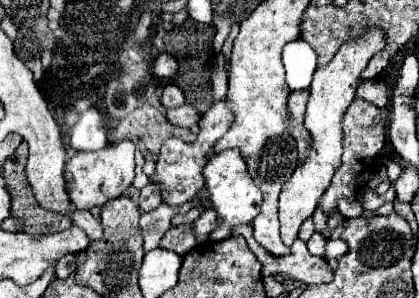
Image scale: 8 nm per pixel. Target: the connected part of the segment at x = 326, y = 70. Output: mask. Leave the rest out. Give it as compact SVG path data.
M369 27L363 35L359 35L357 39L349 39L345 41L337 55L331 59L331 63L317 67L313 81L311 81L311 95L309 95L309 103L307 103L307 113L305 113L305 127L309 129L311 137L313 137L313 149L311 155L295 169L295 173L291 175L291 179L283 185L283 191L279 195L279 221L281 221L281 239L287 247L293 245L293 241L297 239L299 227L301 223L313 215L319 197L325 193L325 189L331 183L333 171L341 165L341 119L345 109L349 107L349 103L355 99L355 89L361 83L361 71L367 67L369 59L383 51L387 45L387 37L385 31L377 29L377 27Z

